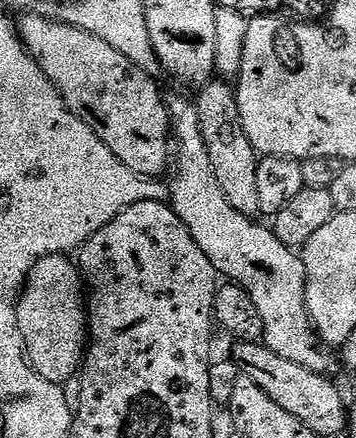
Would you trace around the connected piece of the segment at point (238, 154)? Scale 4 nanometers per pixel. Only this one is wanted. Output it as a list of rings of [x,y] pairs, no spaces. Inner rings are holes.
[[[211,79],[206,85],[200,86],[198,93],[201,94],[195,97],[195,104],[199,115],[199,127],[203,135],[203,143],[207,147],[207,155],[211,155],[213,174],[215,179],[219,179],[219,188],[223,191],[223,195],[227,195],[227,203],[231,203],[231,207],[235,207],[235,211],[254,219],[260,218],[259,190],[255,176],[259,154],[253,148],[251,139],[247,139],[247,131],[243,131],[239,103],[237,102],[237,90],[228,80]]]

